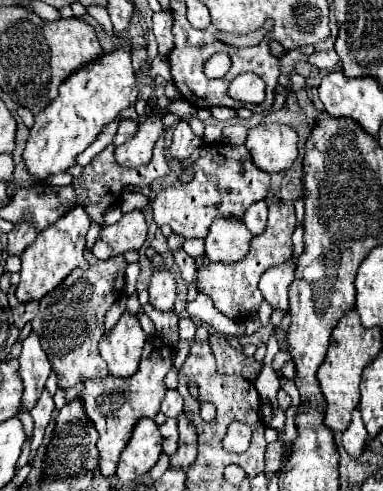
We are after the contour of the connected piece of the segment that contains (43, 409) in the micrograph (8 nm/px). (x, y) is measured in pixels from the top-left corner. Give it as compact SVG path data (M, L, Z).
M43 389L41 395L39 395L39 399L37 399L37 403L35 403L35 407L31 409L31 417L35 421L35 431L33 431L33 445L31 445L31 457L29 457L29 461L33 459L35 449L39 447L41 439L43 439L43 431L45 431L45 425L49 423L49 417L51 417L53 407L55 405L53 405L51 393L47 389Z

